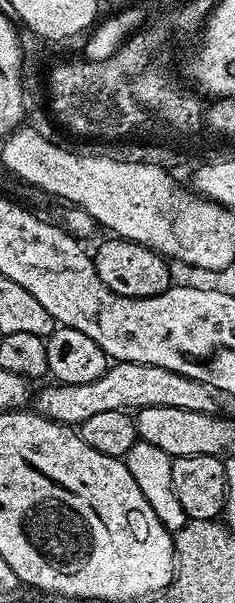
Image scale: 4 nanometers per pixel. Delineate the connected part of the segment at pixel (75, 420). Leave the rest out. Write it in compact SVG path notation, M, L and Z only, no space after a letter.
M114 362L104 373L88 384L49 384L32 398L33 413L44 416L62 426L81 427L84 420L100 412L124 410L137 412L144 408L188 408L192 412L215 413L219 408L215 391L194 378L180 376L168 368L156 368L156 364Z

